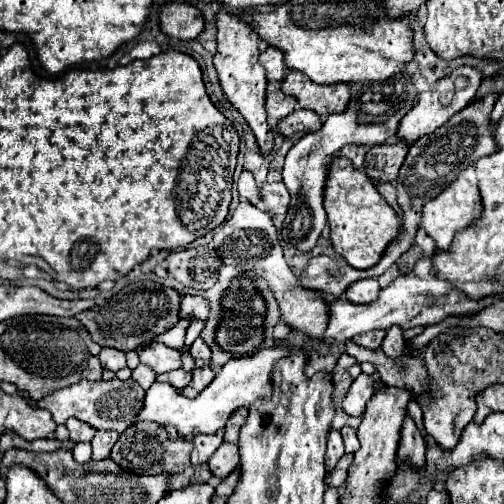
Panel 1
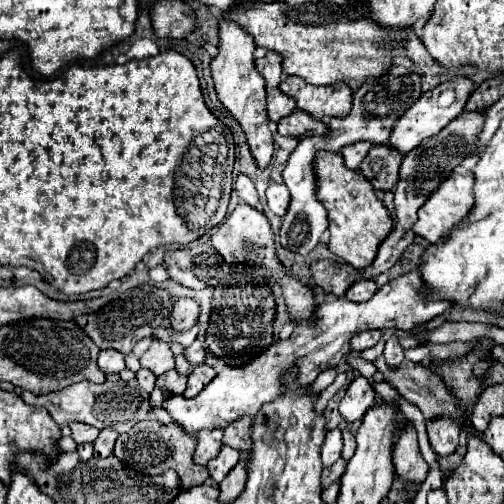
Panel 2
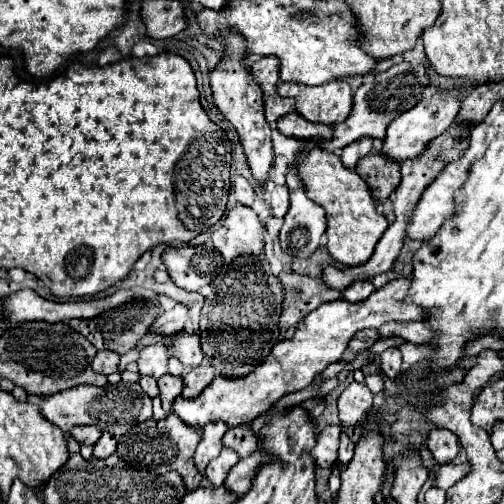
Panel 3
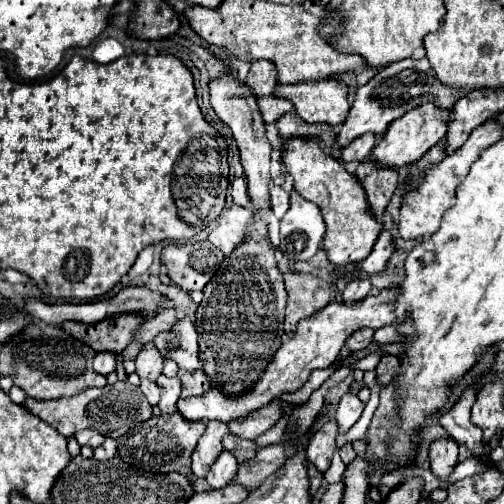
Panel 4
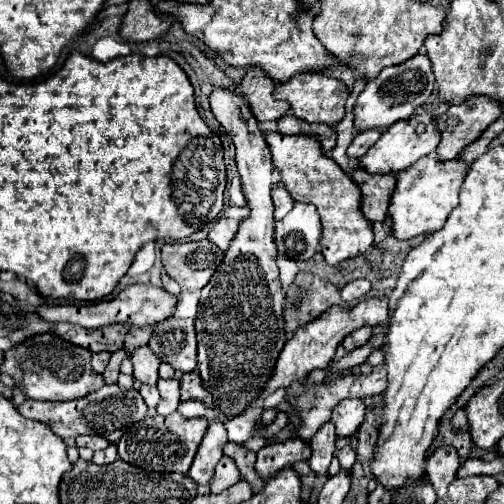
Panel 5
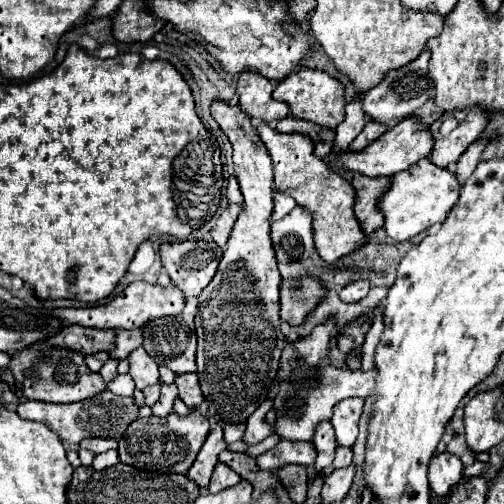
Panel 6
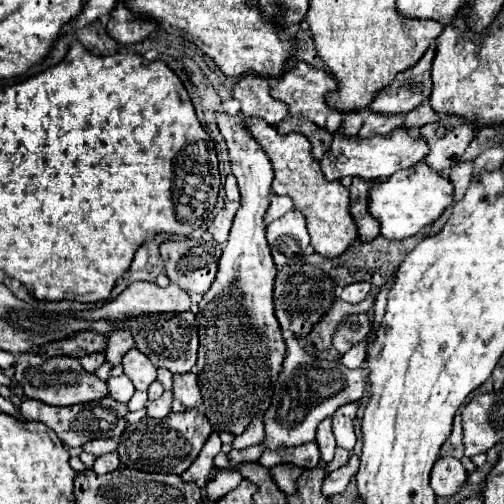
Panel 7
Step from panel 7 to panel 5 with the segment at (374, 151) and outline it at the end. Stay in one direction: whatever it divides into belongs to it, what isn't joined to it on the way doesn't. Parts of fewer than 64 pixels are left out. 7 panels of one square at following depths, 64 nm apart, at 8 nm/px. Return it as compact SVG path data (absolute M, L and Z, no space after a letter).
M416 110L416 114L410 120L400 120L392 124L392 128L384 130L380 140L362 158L354 160L354 164L364 168L370 174L396 174L412 166L422 156L428 156L430 152L434 152L438 142L440 142L440 134L436 132L432 118L424 110Z

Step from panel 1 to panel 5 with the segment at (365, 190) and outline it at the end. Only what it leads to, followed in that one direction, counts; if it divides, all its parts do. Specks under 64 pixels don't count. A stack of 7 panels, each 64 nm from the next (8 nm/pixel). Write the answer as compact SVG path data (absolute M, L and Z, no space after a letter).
M264 132L264 138L272 152L272 162L280 172L282 186L290 192L296 202L314 204L322 222L320 252L328 264L338 264L342 260L364 254L372 242L374 234L368 228L368 220L360 216L360 190L352 184L352 178L342 172L342 168L322 154L322 148L314 136L284 136L278 132Z

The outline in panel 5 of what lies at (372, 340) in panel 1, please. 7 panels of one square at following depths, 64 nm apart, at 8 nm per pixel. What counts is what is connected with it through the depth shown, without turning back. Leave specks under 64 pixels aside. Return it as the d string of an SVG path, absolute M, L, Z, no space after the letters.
M362 326L362 328L358 328L358 330L354 330L354 332L350 332L344 340L342 340L342 346L344 346L344 350L354 350L354 348L360 348L360 346L364 346L366 342L368 342L368 338L370 338L370 332L372 332L372 328L370 326Z

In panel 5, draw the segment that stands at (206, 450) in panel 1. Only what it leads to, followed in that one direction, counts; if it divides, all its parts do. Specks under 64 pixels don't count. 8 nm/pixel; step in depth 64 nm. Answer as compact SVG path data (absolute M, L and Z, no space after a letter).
M212 422L208 426L208 432L196 452L196 458L190 466L188 476L196 482L196 484L208 484L214 468L218 464L218 460L222 458L222 448L226 444L226 428L222 422Z

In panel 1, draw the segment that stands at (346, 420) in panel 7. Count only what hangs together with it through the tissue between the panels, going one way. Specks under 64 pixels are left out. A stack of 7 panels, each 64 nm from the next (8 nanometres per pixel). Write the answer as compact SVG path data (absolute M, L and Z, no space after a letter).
M360 374L350 390L346 392L346 398L342 402L342 410L348 414L348 416L362 416L364 414L364 408L366 408L366 402L374 396L374 382L380 380L376 374L374 376L368 376L368 374Z

